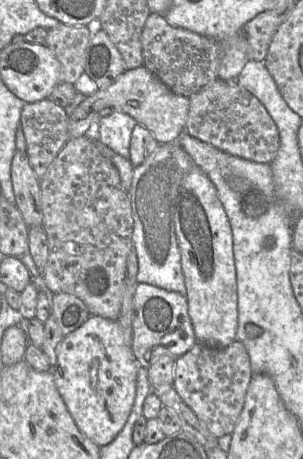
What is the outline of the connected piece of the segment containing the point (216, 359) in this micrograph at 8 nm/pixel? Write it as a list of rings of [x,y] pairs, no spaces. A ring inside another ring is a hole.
[[[235,340],[226,347],[210,347],[196,341],[188,352],[176,359],[172,386],[198,419],[206,425],[209,432],[219,438],[231,434],[235,428],[251,378],[250,359],[241,342]]]

